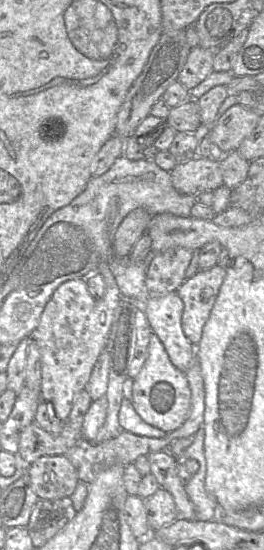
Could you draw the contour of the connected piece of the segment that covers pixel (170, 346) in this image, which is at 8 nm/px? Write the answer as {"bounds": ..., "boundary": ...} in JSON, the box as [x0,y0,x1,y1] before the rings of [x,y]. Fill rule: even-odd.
{"bounds":[144,292,195,373],"boundary":[[[177,292],[148,297],[144,312],[152,332],[162,342],[170,361],[186,373],[195,358],[195,345],[185,336],[181,320],[184,304]]]}

